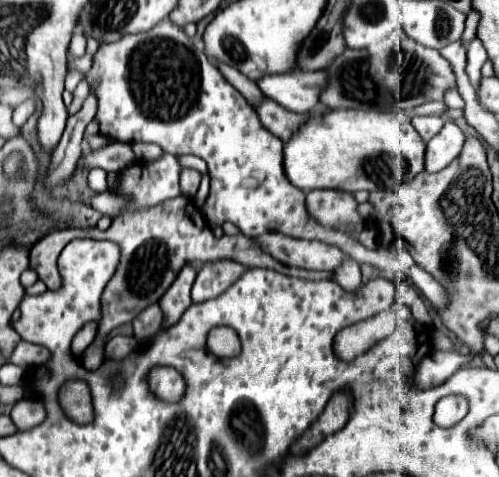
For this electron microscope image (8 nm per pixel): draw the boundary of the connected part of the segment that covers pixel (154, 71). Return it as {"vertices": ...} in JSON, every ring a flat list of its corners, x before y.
{"vertices":[[169,19,159,21,153,29,125,35,115,43,99,45,93,55,93,65,85,73,89,89,97,95,99,133,123,143,157,143,165,153,173,155,197,155,207,161,211,191,203,205,203,215,209,225,223,225,231,221,243,235,257,237,263,233,283,233,299,239,317,239,323,243,337,245,345,251,353,247,353,241,331,227,315,223,305,205,305,193,291,185,283,169,283,141,263,129,255,109,245,97,221,75,221,71,209,63,205,53,195,51,189,37,181,27,175,27]]}

